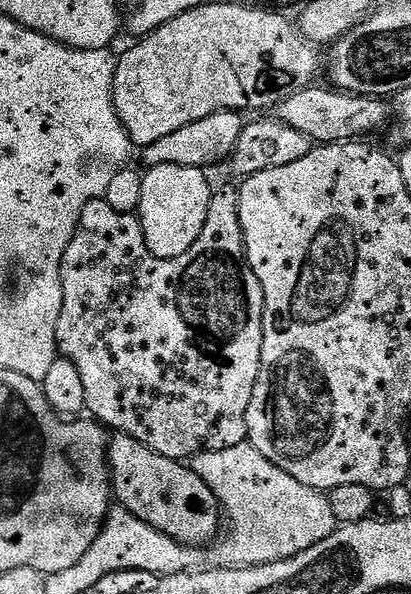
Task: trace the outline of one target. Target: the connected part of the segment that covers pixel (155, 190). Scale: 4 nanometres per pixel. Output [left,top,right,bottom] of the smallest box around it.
[138,165,214,259]

